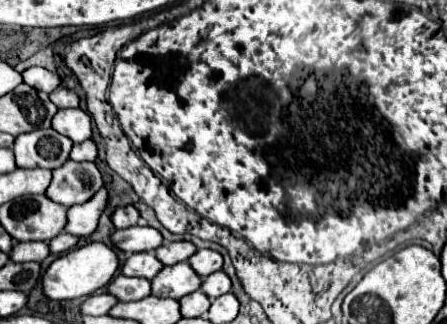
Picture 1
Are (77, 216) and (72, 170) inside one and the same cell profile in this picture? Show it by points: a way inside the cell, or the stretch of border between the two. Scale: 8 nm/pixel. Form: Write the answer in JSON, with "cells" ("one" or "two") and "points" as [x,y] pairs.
{"cells":"two","points":[[69,208],[72,207],[72,205],[85,203],[86,201],[88,201],[88,199],[90,199],[90,197],[93,197],[103,187]]}

